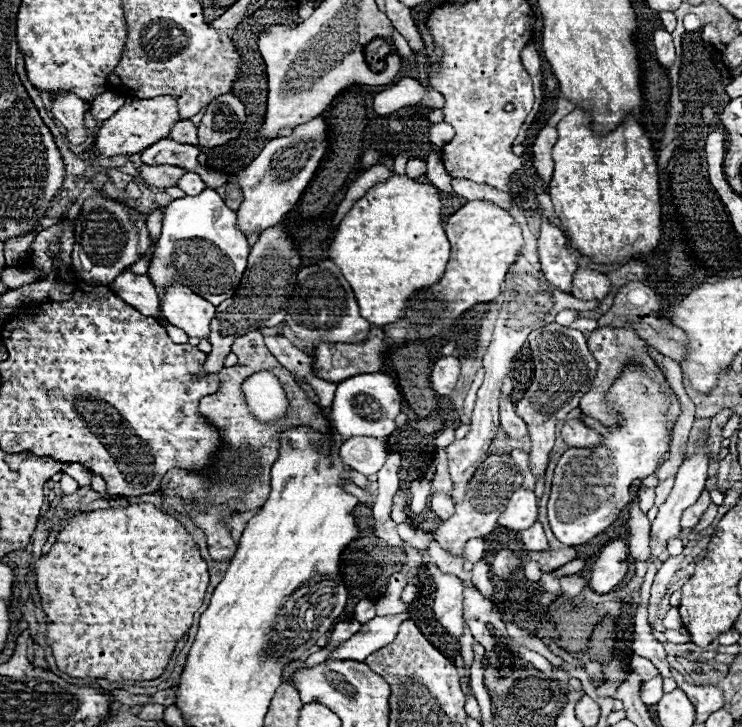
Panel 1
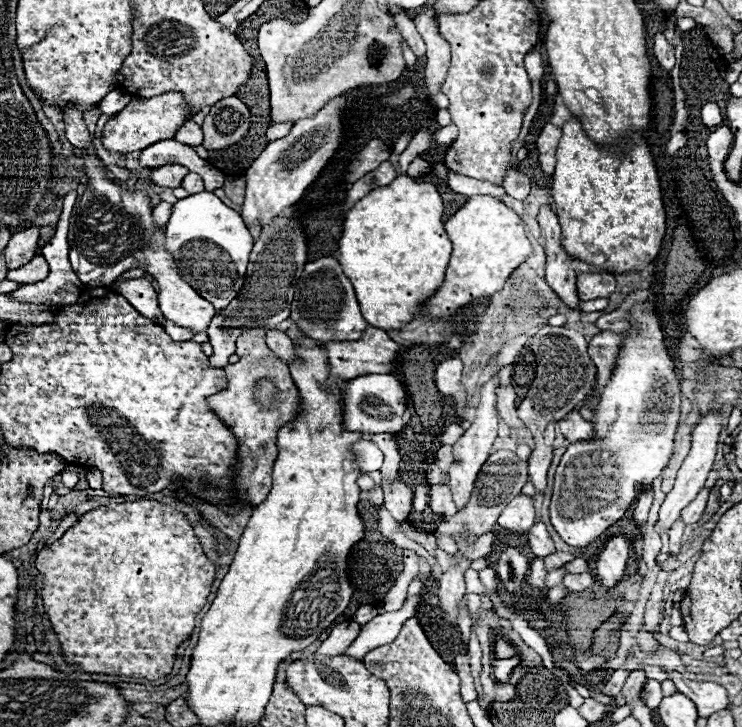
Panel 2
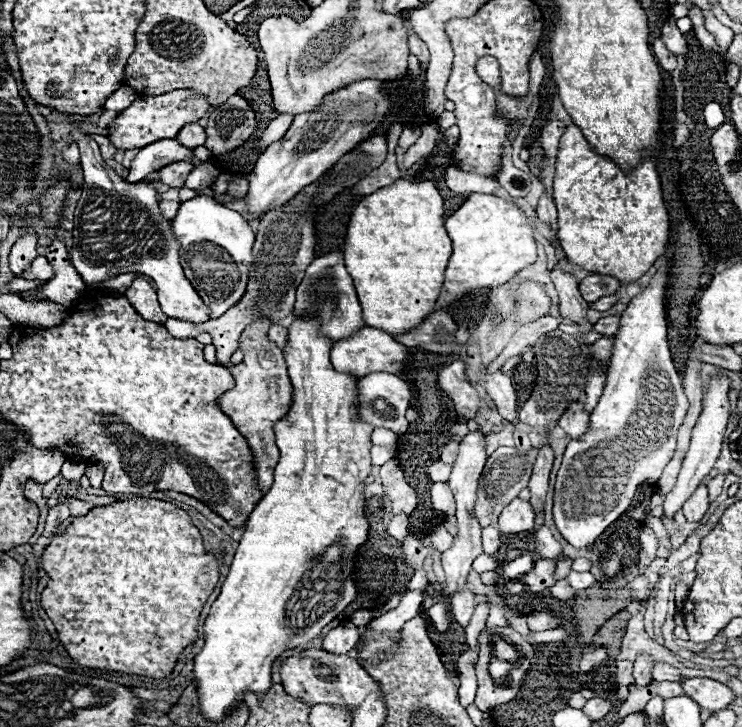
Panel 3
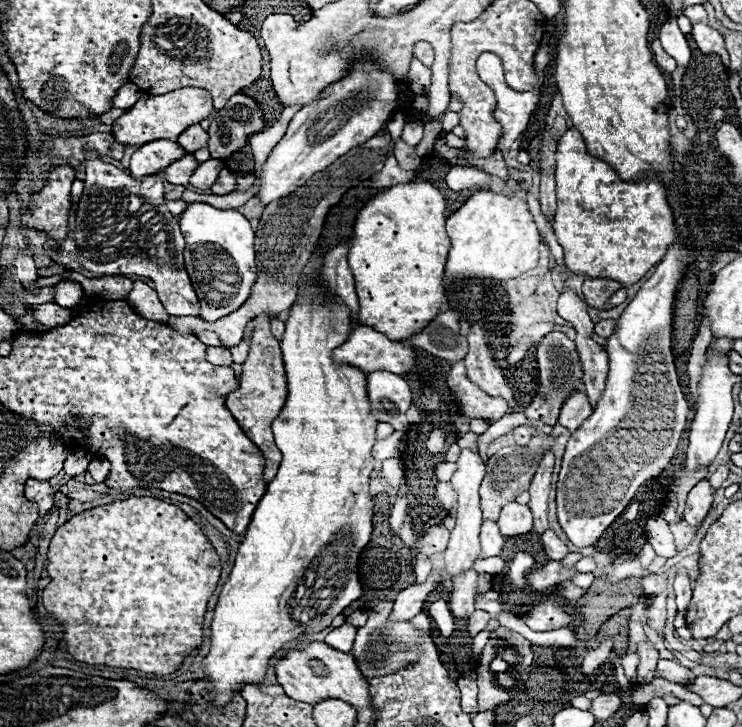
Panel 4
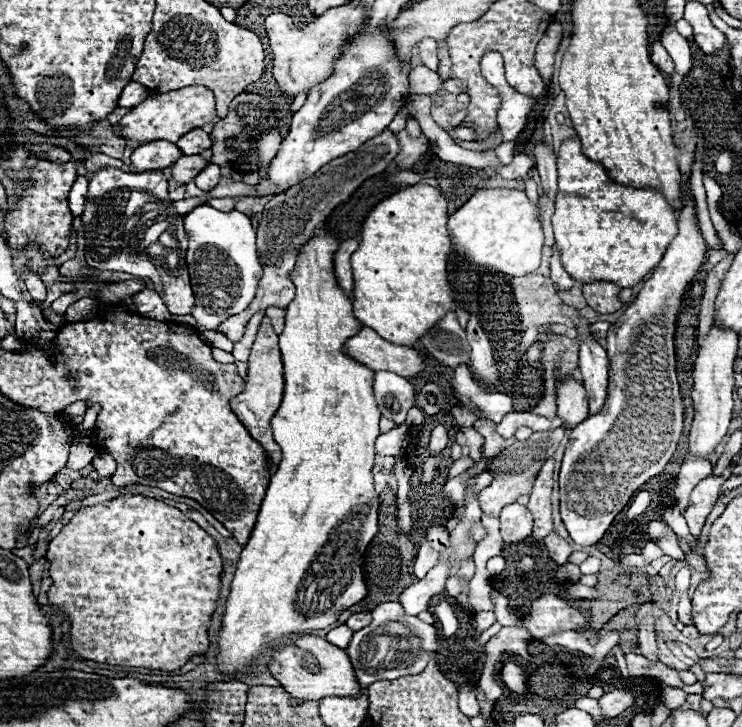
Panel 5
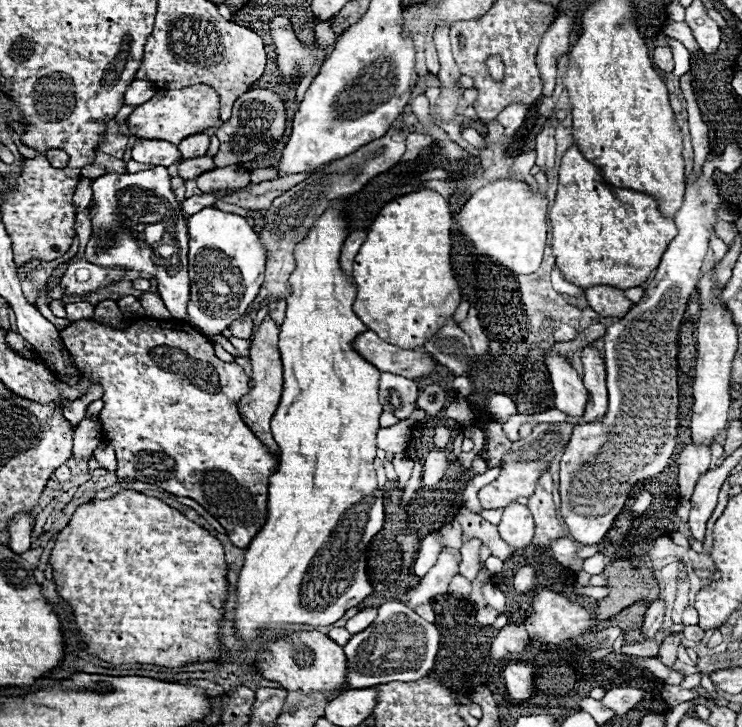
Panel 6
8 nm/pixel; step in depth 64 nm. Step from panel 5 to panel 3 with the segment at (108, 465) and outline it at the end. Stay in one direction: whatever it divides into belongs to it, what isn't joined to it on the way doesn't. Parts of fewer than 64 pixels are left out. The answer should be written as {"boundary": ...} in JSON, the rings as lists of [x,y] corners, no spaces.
{"boundary":[[[90,464],[90,466],[86,468],[86,476],[90,478],[90,482],[92,482],[94,488],[100,488],[102,478],[104,478],[104,468],[102,468],[102,464]]]}

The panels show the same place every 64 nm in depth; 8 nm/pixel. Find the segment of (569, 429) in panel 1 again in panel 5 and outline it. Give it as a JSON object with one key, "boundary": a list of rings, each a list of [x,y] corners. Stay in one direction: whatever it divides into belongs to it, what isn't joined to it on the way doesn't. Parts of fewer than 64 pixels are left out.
{"boundary":[[[558,376],[556,384],[556,400],[558,400],[558,416],[564,420],[564,426],[574,428],[588,416],[588,394],[584,386],[572,376]]]}

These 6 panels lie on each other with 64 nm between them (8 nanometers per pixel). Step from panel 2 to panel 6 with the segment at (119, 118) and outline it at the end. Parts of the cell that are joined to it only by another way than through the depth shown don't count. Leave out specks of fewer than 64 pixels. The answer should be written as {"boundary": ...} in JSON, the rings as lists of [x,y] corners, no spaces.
{"boundary":[[[194,84],[180,90],[158,90],[158,94],[146,104],[138,106],[130,116],[130,134],[136,138],[148,140],[170,140],[172,144],[180,144],[186,136],[194,132],[204,132],[218,124],[218,94],[208,84]]]}

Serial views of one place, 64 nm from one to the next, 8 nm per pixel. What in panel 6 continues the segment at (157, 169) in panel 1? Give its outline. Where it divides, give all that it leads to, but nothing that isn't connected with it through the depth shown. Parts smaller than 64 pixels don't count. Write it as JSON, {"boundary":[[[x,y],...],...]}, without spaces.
{"boundary":[[[200,156],[200,158],[188,158],[182,160],[178,166],[178,176],[182,176],[184,180],[192,180],[198,178],[202,172],[208,172],[210,168],[216,168],[212,156]]]}

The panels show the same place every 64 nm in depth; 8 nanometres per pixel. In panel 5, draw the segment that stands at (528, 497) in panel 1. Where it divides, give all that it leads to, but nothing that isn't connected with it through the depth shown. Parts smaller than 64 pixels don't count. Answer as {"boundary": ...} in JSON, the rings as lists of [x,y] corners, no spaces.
{"boundary":[[[508,504],[500,512],[500,534],[506,544],[520,544],[532,536],[532,514],[522,504]]]}

